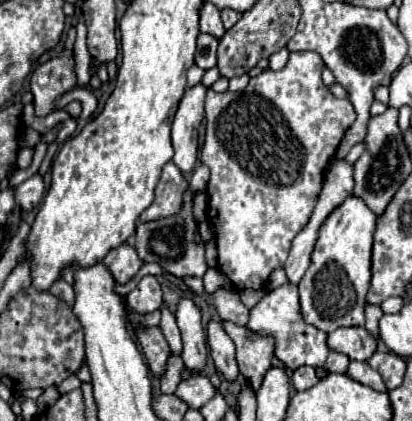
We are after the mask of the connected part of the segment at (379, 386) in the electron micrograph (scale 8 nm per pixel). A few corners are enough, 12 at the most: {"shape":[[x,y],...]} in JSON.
{"shape":[[350,361],[348,377],[382,393],[380,373],[366,361]]}

